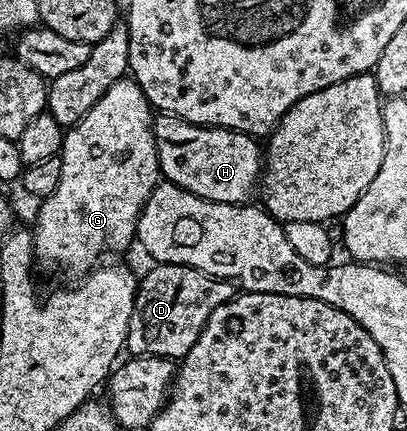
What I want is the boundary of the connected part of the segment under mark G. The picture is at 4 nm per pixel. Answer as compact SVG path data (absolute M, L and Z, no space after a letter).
M125 77L117 81L114 85L110 85L110 89L106 89L106 93L102 93L102 97L98 97L98 102L94 105L94 109L90 109L90 113L86 113L86 117L82 117L82 121L78 121L73 127L67 128L64 136L64 147L60 150L60 160L62 161L62 178L58 180L58 189L54 189L54 193L50 193L39 204L40 212L36 215L36 227L32 231L32 250L35 258L44 267L56 271L61 267L68 275L76 275L75 277L83 277L93 270L101 262L100 255L104 255L107 251L124 251L136 239L136 222L142 213L142 209L146 205L146 201L150 197L150 193L161 182L160 166L158 165L158 153L156 152L156 142L154 141L154 133L152 132L152 124L154 122L154 108L148 99L142 93L142 89L136 80L131 77Z

